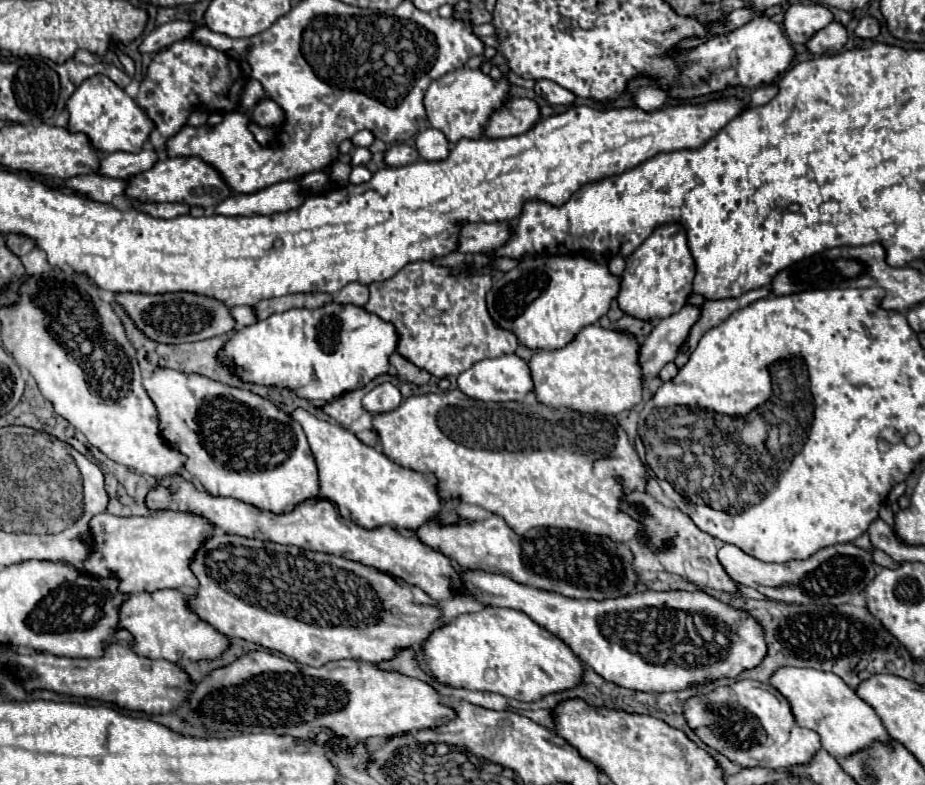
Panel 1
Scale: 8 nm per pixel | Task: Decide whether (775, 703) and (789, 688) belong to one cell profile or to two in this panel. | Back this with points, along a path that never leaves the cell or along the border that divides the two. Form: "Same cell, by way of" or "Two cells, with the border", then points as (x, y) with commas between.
Two cells, with the border (768, 683), (786, 698), (790, 705), (790, 710), (793, 712), (796, 724), (818, 733), (821, 749)

